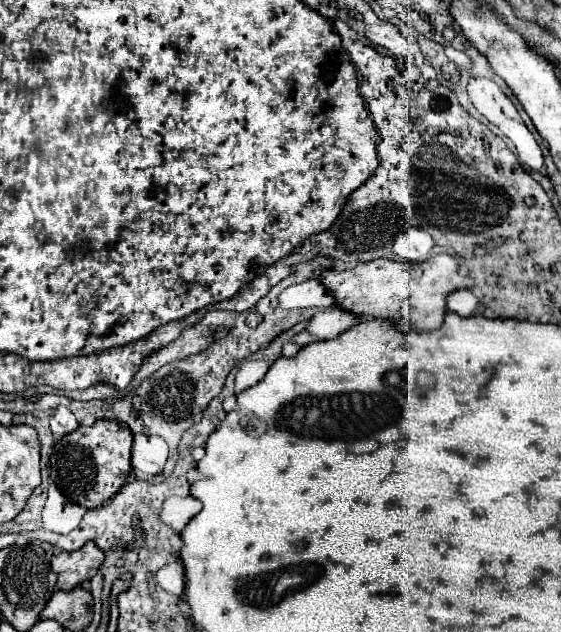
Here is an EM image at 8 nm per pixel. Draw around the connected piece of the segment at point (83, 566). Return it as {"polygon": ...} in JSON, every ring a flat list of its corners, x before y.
{"polygon":[[86,543,78,551,60,551,52,557,52,569,58,575,58,589,66,591,92,579,104,561,104,551,96,543]]}

